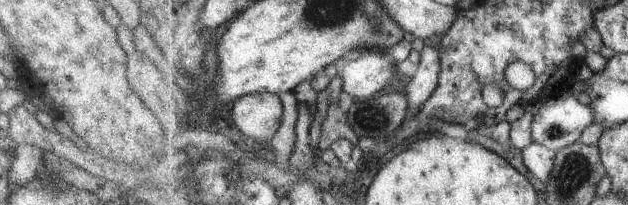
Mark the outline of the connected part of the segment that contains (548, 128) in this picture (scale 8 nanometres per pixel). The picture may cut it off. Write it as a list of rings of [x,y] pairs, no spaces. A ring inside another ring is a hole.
[[[564,92],[559,99],[550,99],[540,108],[533,117],[532,137],[533,141],[548,149],[559,152],[565,147],[579,141],[579,137],[595,122],[594,108],[580,103],[570,92]]]

